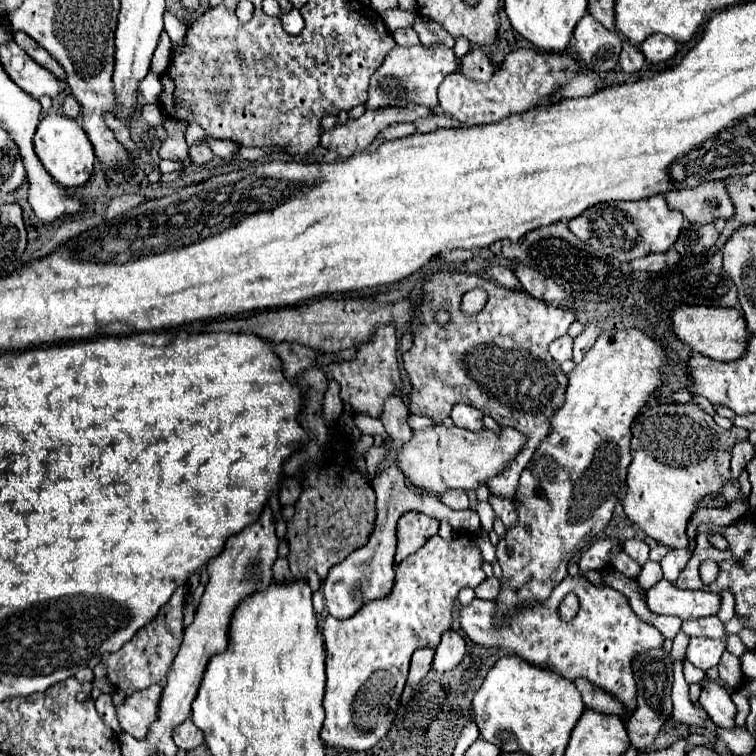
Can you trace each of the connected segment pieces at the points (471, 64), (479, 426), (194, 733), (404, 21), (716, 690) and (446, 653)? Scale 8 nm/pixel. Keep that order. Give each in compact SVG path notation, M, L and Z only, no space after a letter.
M474 48L458 62L458 72L470 80L488 82L494 74L494 66L482 48Z
M456 404L456 408L452 408L452 420L456 426L472 430L472 432L482 432L484 424L482 424L482 412L468 406L468 404Z
M186 720L174 728L174 742L182 750L192 750L204 744L204 734L192 724L192 720Z
M394 8L394 10L388 10L382 14L382 20L384 24L388 26L390 32L398 30L398 28L410 28L416 20L416 14L414 12L406 12L406 10L400 10L400 8Z
M704 682L700 692L700 706L708 712L714 724L722 728L734 728L736 706L730 700L730 694L724 686L716 682Z
M446 630L442 634L440 644L436 646L436 656L434 656L432 668L436 672L448 672L448 670L456 668L462 662L464 652L466 652L464 638L454 630Z

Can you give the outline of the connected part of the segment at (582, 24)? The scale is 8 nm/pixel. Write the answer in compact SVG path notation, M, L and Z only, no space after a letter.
M586 14L578 22L574 30L574 40L578 58L592 72L608 72L614 70L614 66L618 64L618 56L622 52L620 36L604 28L590 14Z

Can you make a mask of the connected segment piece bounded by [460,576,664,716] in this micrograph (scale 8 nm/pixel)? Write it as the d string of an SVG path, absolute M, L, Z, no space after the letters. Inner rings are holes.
M566 576L544 604L520 608L516 614L506 616L502 626L494 624L494 610L494 602L480 598L474 598L468 606L460 608L460 626L464 632L468 632L472 642L486 648L500 648L508 654L518 654L530 664L554 670L566 678L582 676L620 700L626 716L636 710L636 680L632 660L636 654L662 648L664 636L632 612L624 594L610 586L598 588L582 576ZM568 592L578 596L580 610L574 620L562 622L558 616L558 604Z

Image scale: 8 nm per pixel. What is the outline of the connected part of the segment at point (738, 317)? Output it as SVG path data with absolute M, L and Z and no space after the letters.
M676 306L672 312L672 328L676 336L688 344L694 352L714 358L714 360L738 360L744 354L744 344L748 344L744 316L736 308L716 308L716 306Z

